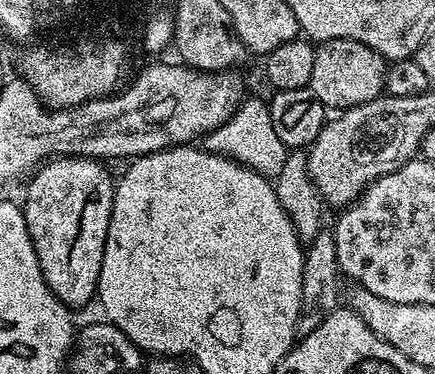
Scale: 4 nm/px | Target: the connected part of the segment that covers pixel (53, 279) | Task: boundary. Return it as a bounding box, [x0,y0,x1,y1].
[23,156,116,307]

